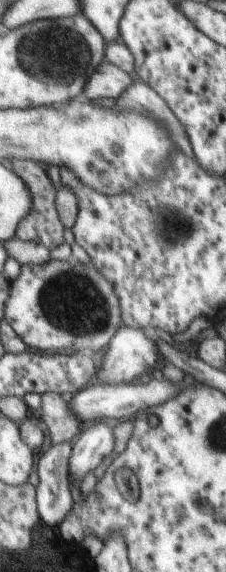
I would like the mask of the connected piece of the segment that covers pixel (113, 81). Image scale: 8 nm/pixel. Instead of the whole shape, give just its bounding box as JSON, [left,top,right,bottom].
[83,61,133,99]

